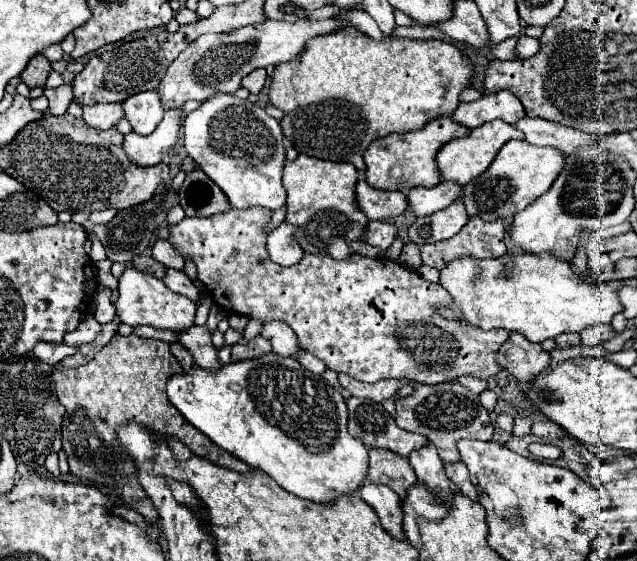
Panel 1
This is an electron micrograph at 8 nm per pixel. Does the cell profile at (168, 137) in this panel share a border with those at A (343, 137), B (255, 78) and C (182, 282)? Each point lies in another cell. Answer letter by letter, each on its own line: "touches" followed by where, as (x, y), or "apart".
A: apart
B: apart
C: apart

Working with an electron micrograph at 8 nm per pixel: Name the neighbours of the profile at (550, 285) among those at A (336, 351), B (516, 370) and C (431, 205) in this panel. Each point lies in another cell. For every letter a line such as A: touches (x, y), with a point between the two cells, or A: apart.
A: touches (462, 319)
B: touches (524, 337)
C: apart

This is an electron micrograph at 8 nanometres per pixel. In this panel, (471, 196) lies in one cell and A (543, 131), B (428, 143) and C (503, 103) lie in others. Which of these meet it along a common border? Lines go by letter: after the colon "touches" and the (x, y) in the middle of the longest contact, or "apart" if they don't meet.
A: touches (546, 146)
B: apart
C: apart

